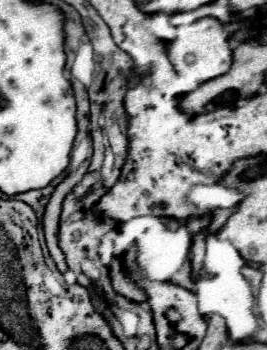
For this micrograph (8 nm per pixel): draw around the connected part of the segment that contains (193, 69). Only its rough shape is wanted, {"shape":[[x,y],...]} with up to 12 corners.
{"shape":[[214,18],[166,42],[178,76],[206,82],[228,72],[230,38]]}

